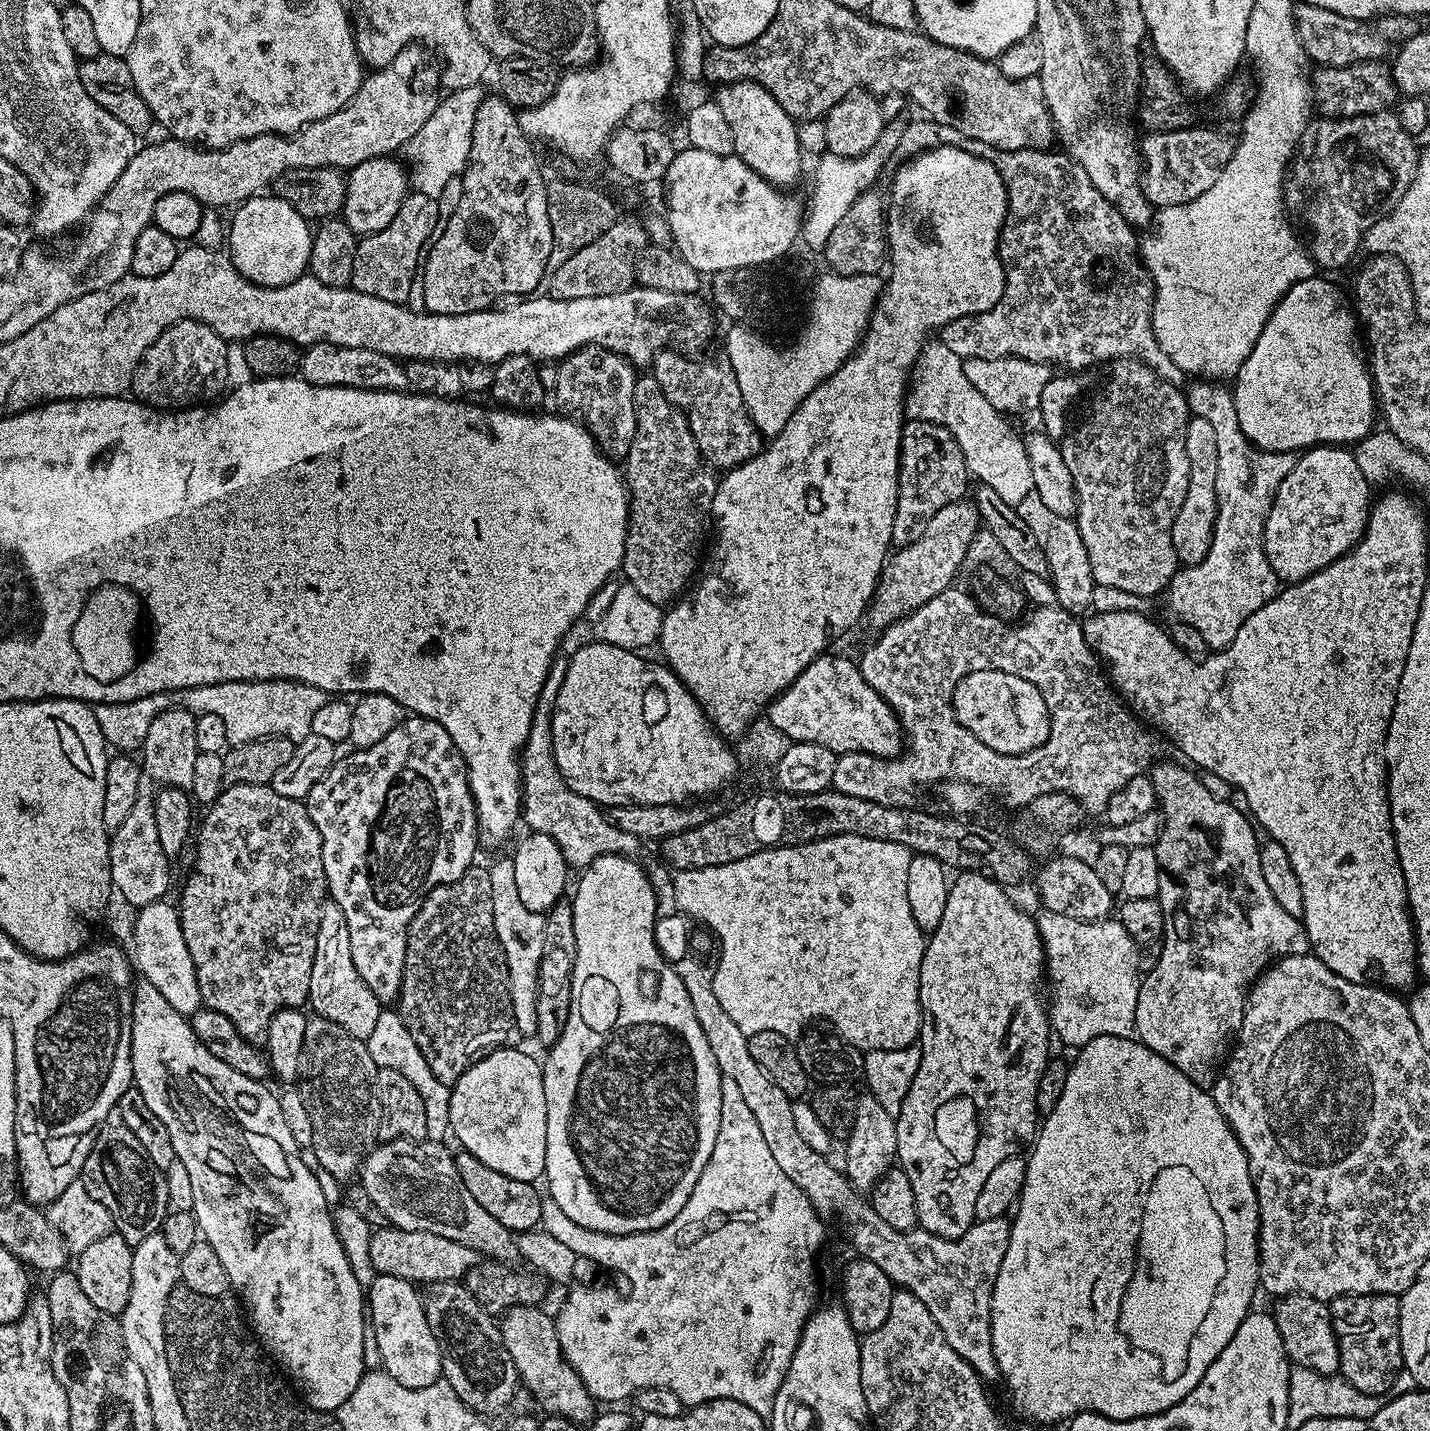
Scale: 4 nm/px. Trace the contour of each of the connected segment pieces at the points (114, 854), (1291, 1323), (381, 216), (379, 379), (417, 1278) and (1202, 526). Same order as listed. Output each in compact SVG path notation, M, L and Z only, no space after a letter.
M141 787L138 799L130 809L130 814L122 821L122 826L114 829L110 836L108 853L111 862L112 885L134 908L141 908L163 899L170 886L171 859L162 850L158 840L157 819L153 789Z
M1297 1292L1279 1297L1273 1304L1276 1305L1271 1305L1270 1311L1278 1326L1278 1334L1282 1334L1282 1346L1289 1361L1295 1367L1335 1377L1340 1370L1340 1341L1336 1339L1332 1325L1331 1307L1323 1300Z
M392 156L370 158L347 173L348 185L342 219L348 223L350 230L355 232L357 237L363 238L378 230L386 230L394 214L398 214L398 206L402 206L402 202L407 198L410 176L405 165L397 160Z
M309 344L300 358L299 375L316 386L346 386L366 390L390 390L402 392L408 388L404 364L394 356L387 356L378 350L338 346L337 344Z
M391 1226L377 1227L372 1233L373 1236L368 1240L368 1260L382 1276L397 1276L403 1280L410 1280L417 1286L447 1280L460 1282L467 1272L478 1264L478 1253L475 1249L462 1246L462 1242L442 1238L442 1234L411 1232Z
M1192 416L1188 421L1186 430L1186 458L1190 458L1190 482L1186 486L1186 498L1182 498L1182 510L1178 510L1178 518L1174 518L1172 527L1172 541L1176 551L1177 561L1181 565L1197 564L1206 558L1206 552L1210 550L1212 535L1214 534L1214 524L1216 522L1216 507L1218 498L1218 437L1214 434L1214 426L1206 422L1206 418Z

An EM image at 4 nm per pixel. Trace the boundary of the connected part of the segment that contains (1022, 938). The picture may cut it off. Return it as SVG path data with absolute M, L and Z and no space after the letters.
M961 871L960 876L951 881L948 897L946 898L946 911L942 913L942 922L938 922L936 929L927 937L924 945L924 957L922 958L922 966L920 967L920 1053L922 1054L922 1062L918 1066L918 1074L914 1074L914 1082L910 1082L910 1090L906 1094L906 1102L902 1102L902 1110L896 1117L896 1137L898 1138L898 1150L896 1158L899 1167L904 1169L906 1178L910 1178L910 1186L914 1186L914 1198L918 1206L918 1224L925 1232L941 1236L947 1240L957 1240L962 1234L966 1234L966 1230L971 1228L976 1220L976 1211L974 1210L974 1202L978 1202L978 1194L982 1191L982 1185L986 1182L986 1177L993 1172L994 1166L998 1166L998 1162L1002 1162L1011 1156L1021 1155L1035 1141L1038 1131L1038 1113L1036 1110L1036 1095L1038 1094L1038 1078L1042 1078L1042 1070L1048 1064L1050 1053L1048 1053L1048 1036L1050 1040L1050 1025L1048 1023L1048 1010L1046 1000L1040 997L1040 980L1046 976L1046 961L1044 959L1044 943L1040 937L1040 931L1036 925L1035 919L1031 915L1027 916L1010 897L1007 896L1005 885L993 880L991 876L984 876L981 872L965 872Z

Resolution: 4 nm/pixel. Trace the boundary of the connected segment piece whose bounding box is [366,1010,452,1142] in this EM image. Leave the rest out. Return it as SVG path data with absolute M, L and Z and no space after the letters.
M381 1011L378 1022L374 1026L374 1031L369 1034L366 1043L370 1050L370 1058L374 1058L377 1069L398 1070L414 1086L414 1090L418 1090L418 1094L422 1097L422 1104L426 1106L427 1139L437 1142L443 1141L445 1139L443 1136L447 1137L450 1132L451 1087L438 1082L434 1070L430 1070L430 1062L422 1054L418 1042L414 1042L414 1037L410 1034L404 1019L400 1017L399 1011Z

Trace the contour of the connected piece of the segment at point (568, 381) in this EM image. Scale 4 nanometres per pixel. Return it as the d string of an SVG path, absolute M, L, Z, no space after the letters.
M588 344L571 352L556 364L556 368L554 397L565 408L561 409L591 432L605 456L617 462L623 461L630 450L630 442L634 442L634 386L638 379L637 369L624 356L597 344Z

